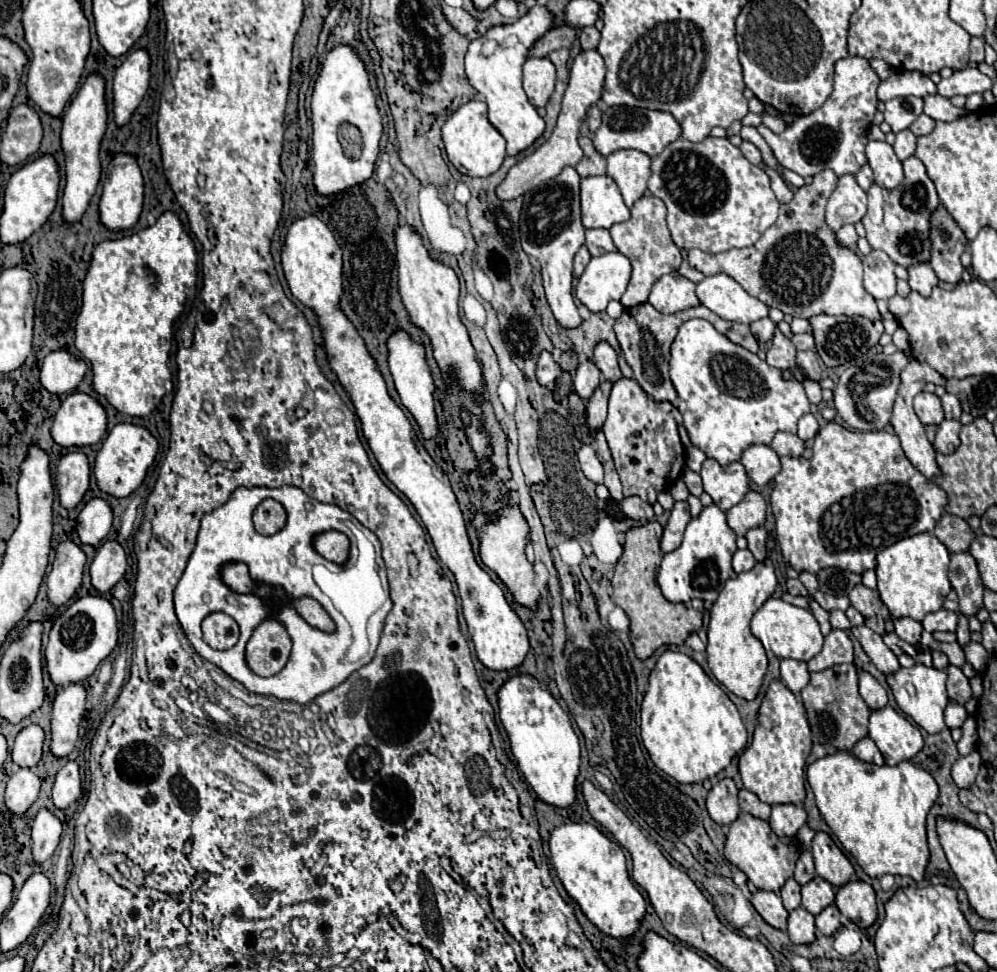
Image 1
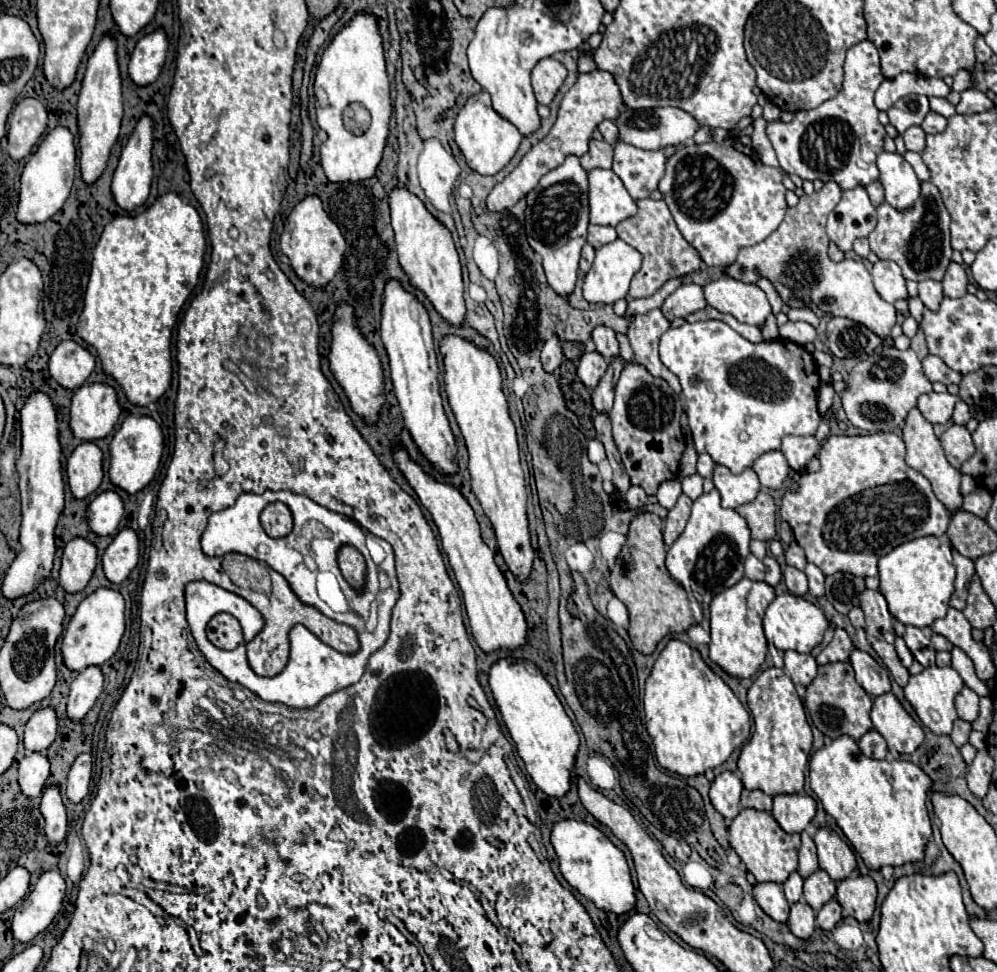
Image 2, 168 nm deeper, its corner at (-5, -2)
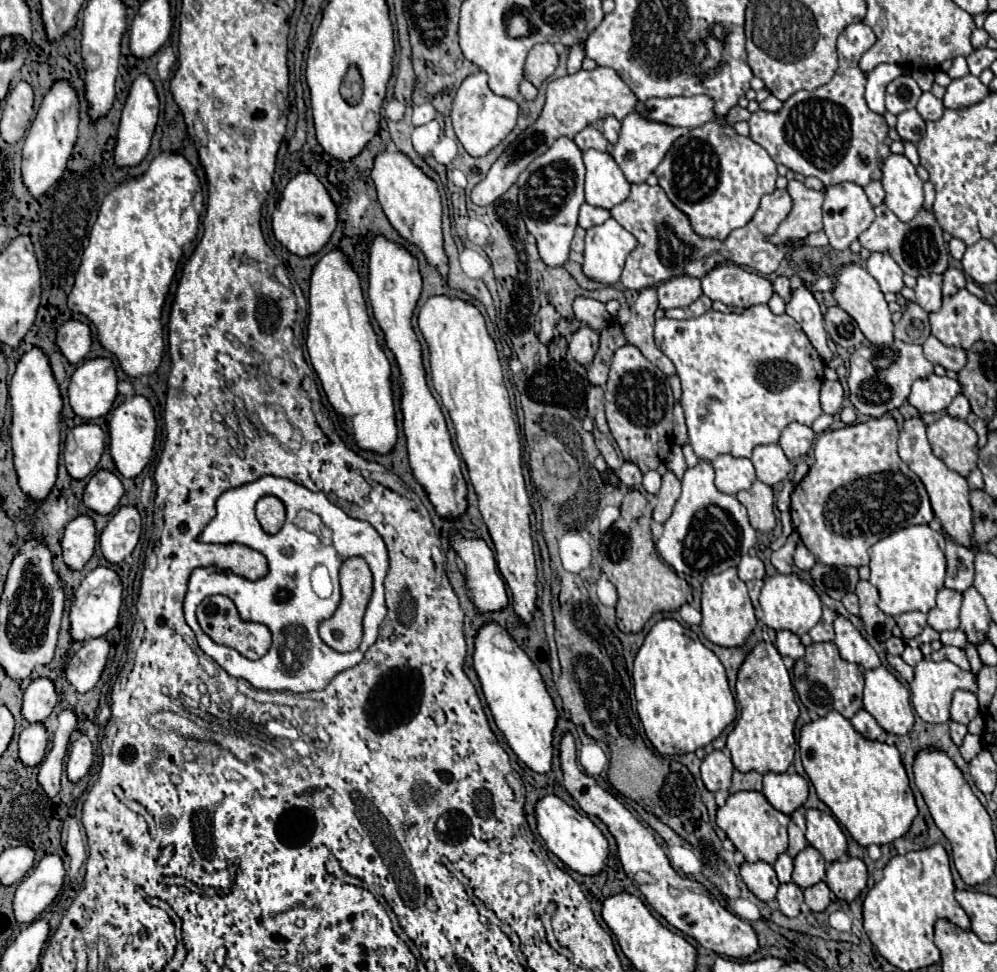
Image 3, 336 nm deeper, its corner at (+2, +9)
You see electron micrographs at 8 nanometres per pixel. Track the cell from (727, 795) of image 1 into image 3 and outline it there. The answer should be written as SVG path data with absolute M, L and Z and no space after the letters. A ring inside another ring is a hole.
M712 751L704 761L702 761L702 781L708 791L728 791L732 783L732 773L734 765L732 759L726 751Z

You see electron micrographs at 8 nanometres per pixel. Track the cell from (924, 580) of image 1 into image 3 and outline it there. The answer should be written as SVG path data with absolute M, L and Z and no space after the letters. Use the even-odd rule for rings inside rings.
M914 525L900 529L870 547L870 583L880 593L878 607L892 617L906 611L928 613L936 605L936 593L944 587L946 559L944 537L928 525Z

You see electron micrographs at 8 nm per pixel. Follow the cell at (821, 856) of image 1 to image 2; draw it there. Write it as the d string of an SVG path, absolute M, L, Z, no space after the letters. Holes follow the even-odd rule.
M823 826L815 834L815 844L817 844L817 854L819 854L819 866L835 880L845 880L851 876L851 872L857 868L855 864L855 854L847 846L841 836L831 830L829 826Z

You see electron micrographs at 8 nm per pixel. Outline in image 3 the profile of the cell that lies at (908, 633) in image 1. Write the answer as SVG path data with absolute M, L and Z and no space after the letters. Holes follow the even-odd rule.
M910 611L910 613L902 613L898 619L896 619L898 627L902 629L902 635L906 639L912 639L916 635L922 633L922 629L926 627L926 615L920 613L920 611Z

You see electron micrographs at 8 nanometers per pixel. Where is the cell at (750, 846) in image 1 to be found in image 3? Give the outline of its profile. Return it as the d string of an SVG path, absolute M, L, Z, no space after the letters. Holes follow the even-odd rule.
M734 793L726 799L726 805L718 809L716 815L718 827L726 833L726 837L734 843L736 851L744 855L748 863L766 861L770 865L776 863L778 855L786 853L788 849L788 823L790 817L776 811L762 793Z

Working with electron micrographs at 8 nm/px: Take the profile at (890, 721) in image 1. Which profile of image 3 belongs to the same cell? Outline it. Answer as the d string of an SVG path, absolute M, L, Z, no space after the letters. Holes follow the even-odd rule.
M884 667L866 671L864 679L864 709L886 733L908 735L914 725L908 689Z

